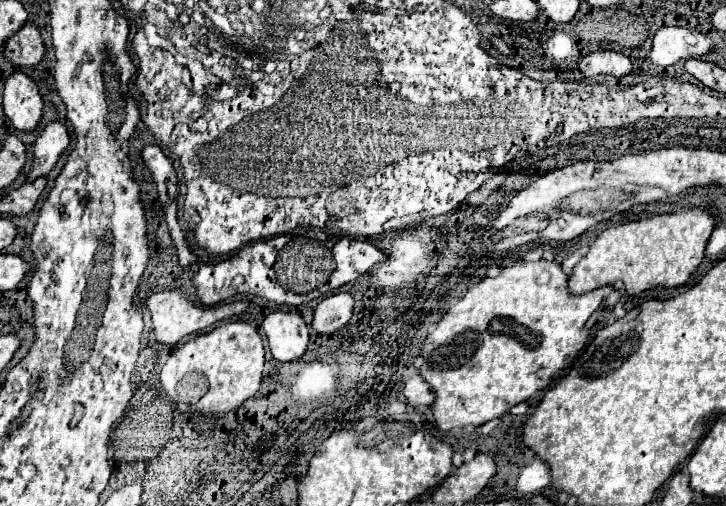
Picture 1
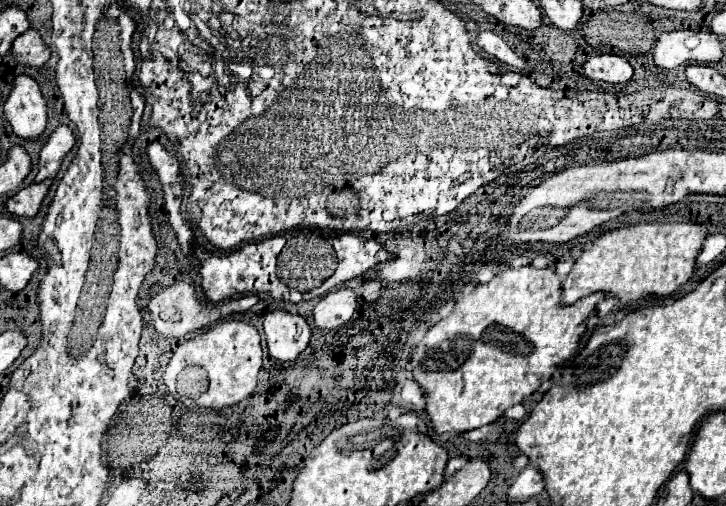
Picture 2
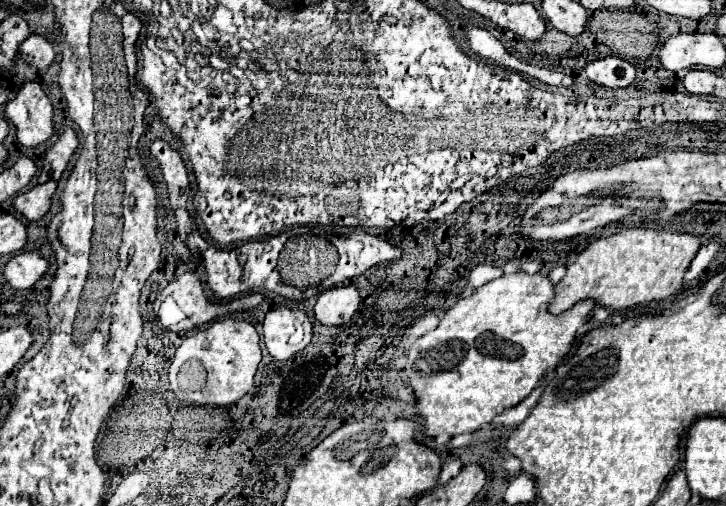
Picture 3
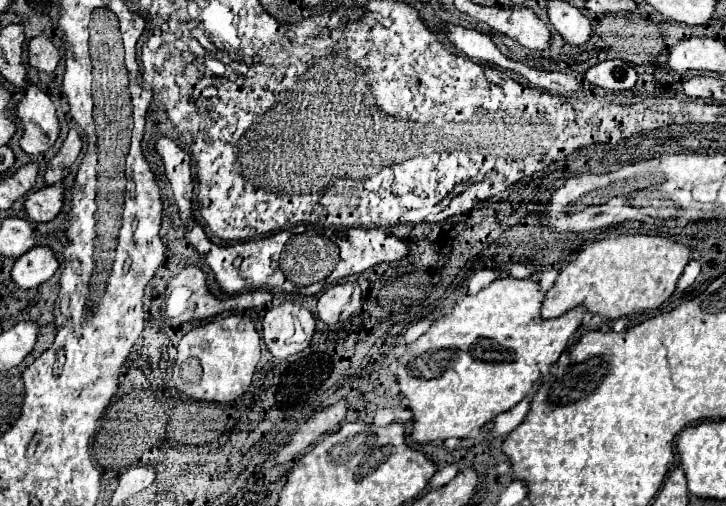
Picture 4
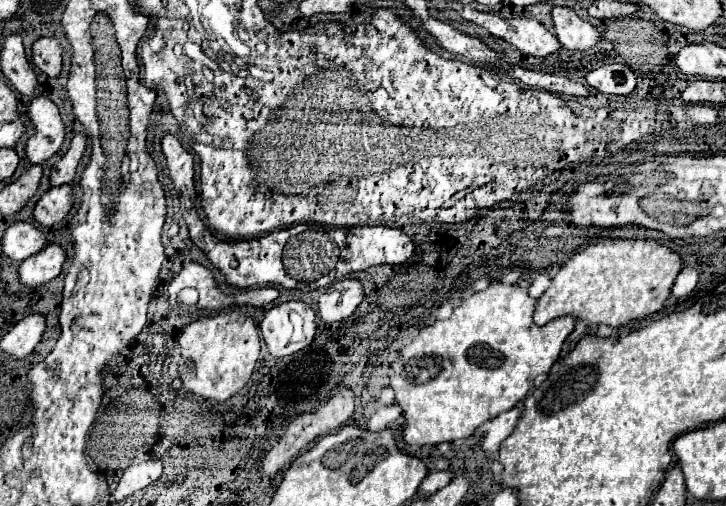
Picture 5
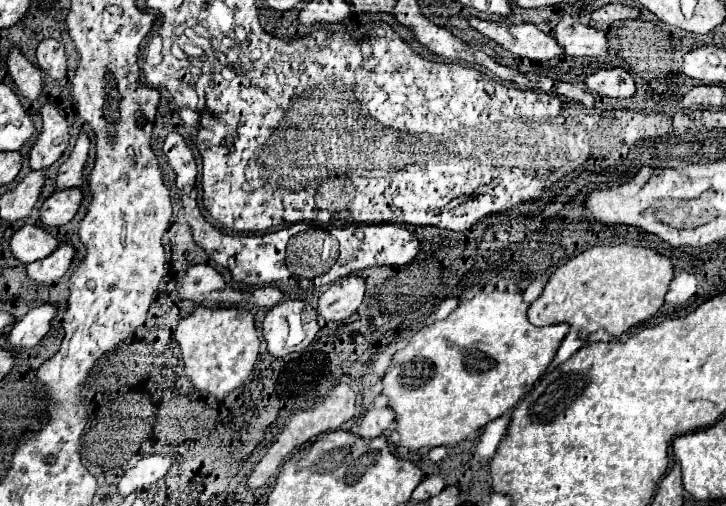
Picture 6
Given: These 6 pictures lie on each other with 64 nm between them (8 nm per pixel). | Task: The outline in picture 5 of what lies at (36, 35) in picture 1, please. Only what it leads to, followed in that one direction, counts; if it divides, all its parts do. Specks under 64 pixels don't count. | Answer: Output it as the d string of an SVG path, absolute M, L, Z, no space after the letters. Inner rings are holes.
M38 38L32 44L32 64L38 72L58 76L62 70L62 46L54 38Z

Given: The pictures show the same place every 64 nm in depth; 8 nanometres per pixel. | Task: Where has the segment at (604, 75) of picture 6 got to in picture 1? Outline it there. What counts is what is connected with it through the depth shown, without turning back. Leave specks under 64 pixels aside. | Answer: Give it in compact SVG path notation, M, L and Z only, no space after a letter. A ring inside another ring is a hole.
M596 50L580 60L580 72L584 76L598 76L598 74L612 74L624 76L632 70L632 62L628 56L614 52L614 50Z

